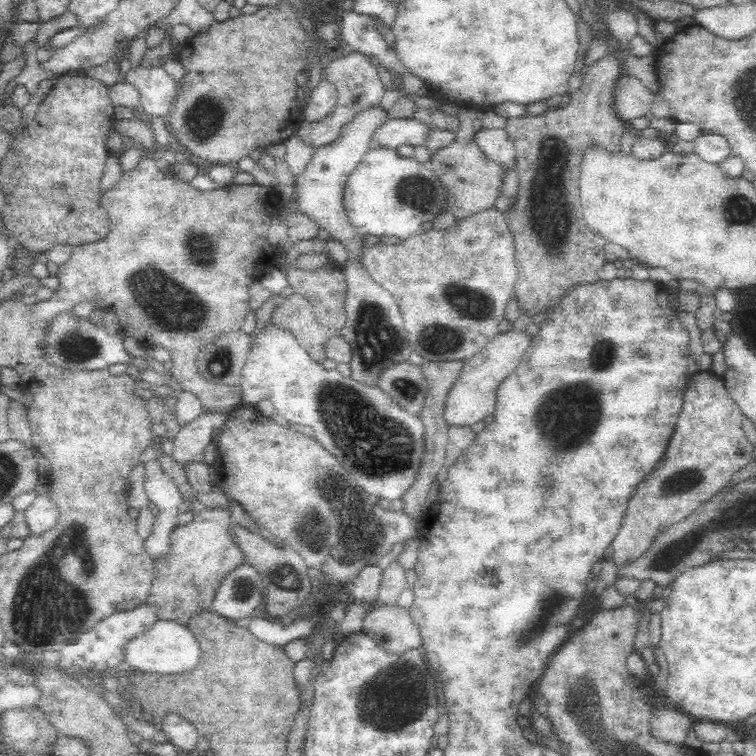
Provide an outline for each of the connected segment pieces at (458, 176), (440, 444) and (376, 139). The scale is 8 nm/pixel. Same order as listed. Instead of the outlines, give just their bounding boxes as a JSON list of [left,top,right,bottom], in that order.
[[432,142,506,219],[403,361,464,517],[370,118,425,149]]

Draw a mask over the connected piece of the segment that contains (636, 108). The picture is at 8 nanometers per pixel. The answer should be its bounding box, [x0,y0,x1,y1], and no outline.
[613,72,654,121]

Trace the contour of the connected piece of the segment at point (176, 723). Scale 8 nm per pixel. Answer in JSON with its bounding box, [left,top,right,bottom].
[157,714,199,754]

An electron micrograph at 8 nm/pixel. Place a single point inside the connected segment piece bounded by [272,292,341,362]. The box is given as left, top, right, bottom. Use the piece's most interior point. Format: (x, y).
(293, 311)

